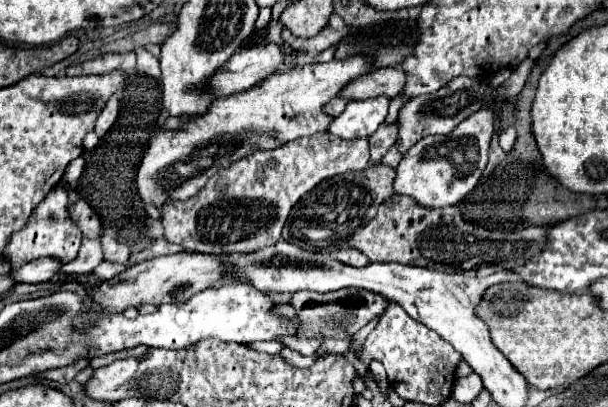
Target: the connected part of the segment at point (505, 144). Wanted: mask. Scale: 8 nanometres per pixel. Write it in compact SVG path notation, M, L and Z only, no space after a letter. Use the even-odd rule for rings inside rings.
M508 127L506 131L500 133L500 147L502 147L506 153L512 149L514 141L516 141L516 129L514 129L514 127Z

